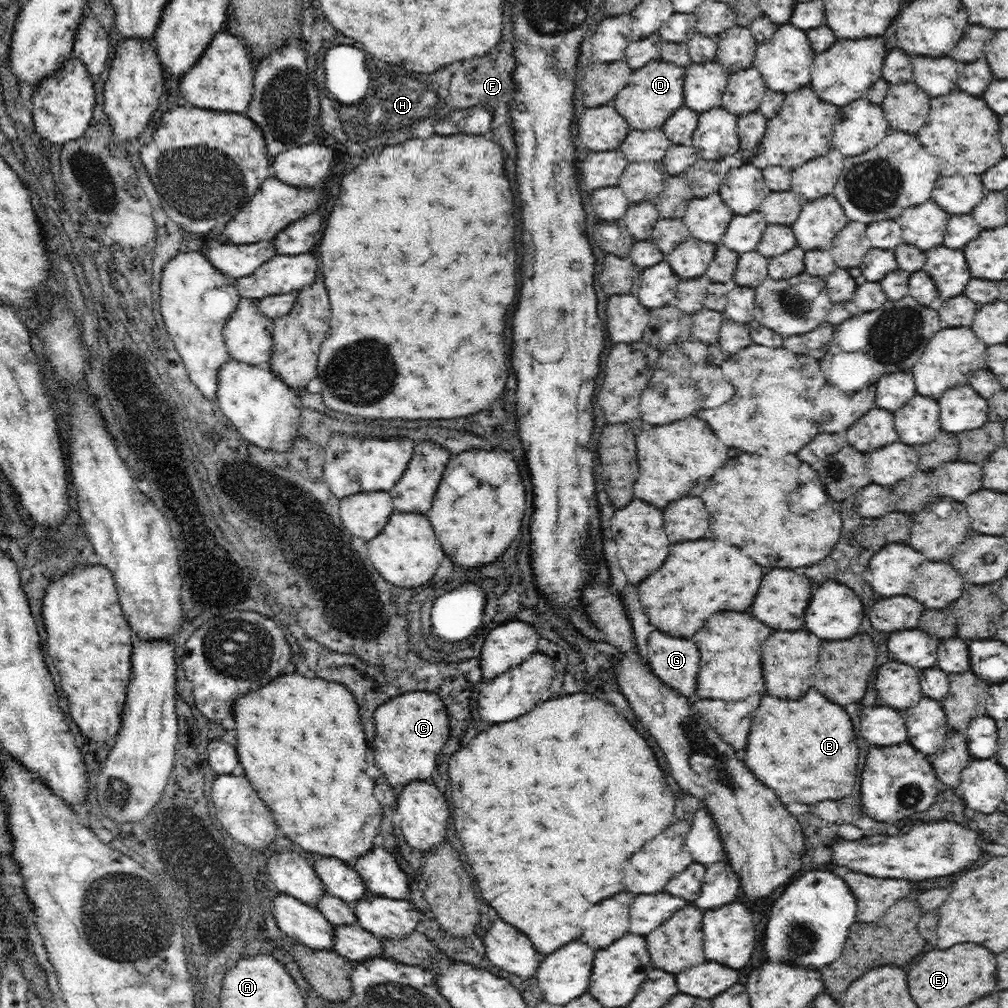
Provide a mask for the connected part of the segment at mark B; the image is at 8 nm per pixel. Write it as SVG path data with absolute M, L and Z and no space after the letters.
M814 688L798 700L762 696L754 712L744 762L784 804L840 800L852 794L856 780L859 748L850 738L854 738L850 716Z

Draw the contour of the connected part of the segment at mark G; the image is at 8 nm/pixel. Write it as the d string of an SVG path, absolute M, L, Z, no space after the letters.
M654 630L648 638L647 660L650 670L663 683L684 696L694 694L700 654L690 638L672 638Z

